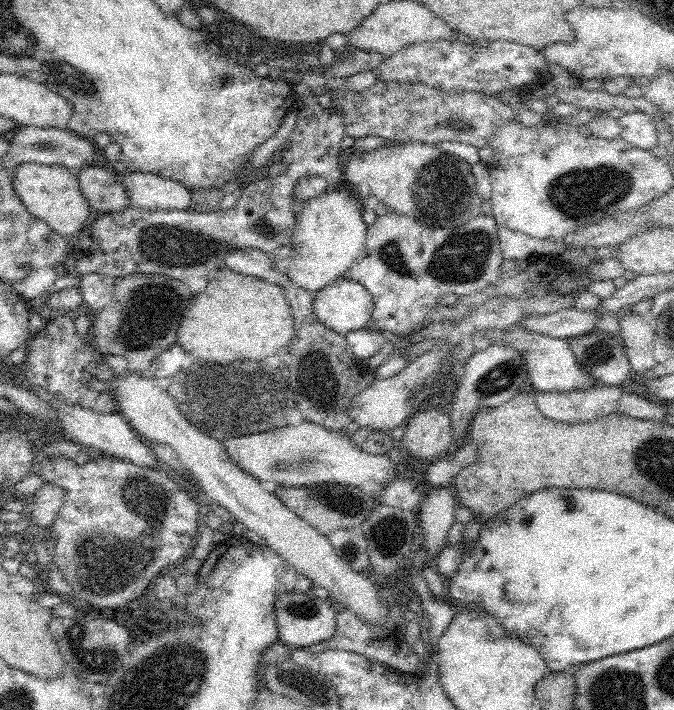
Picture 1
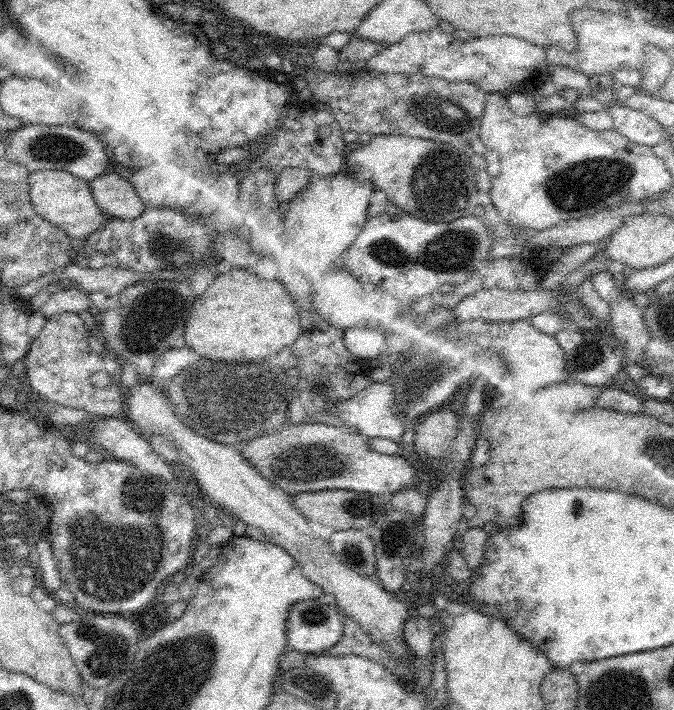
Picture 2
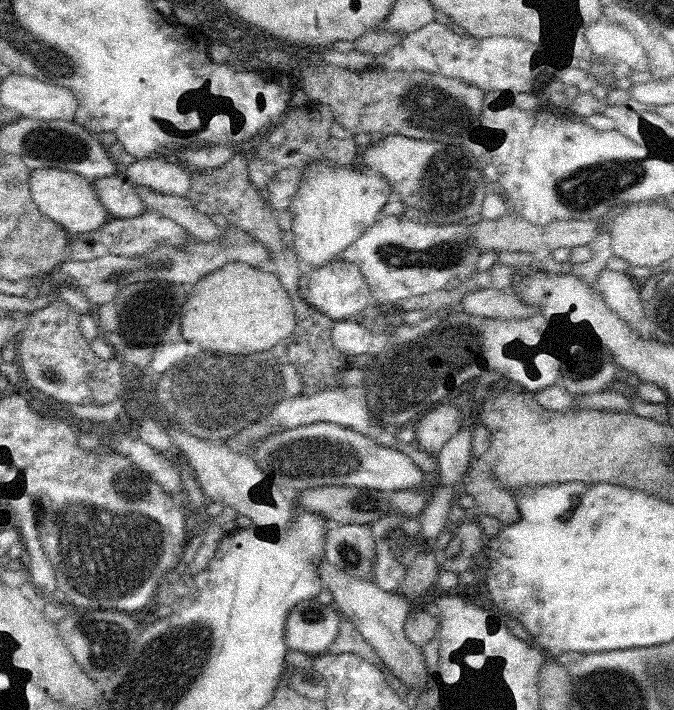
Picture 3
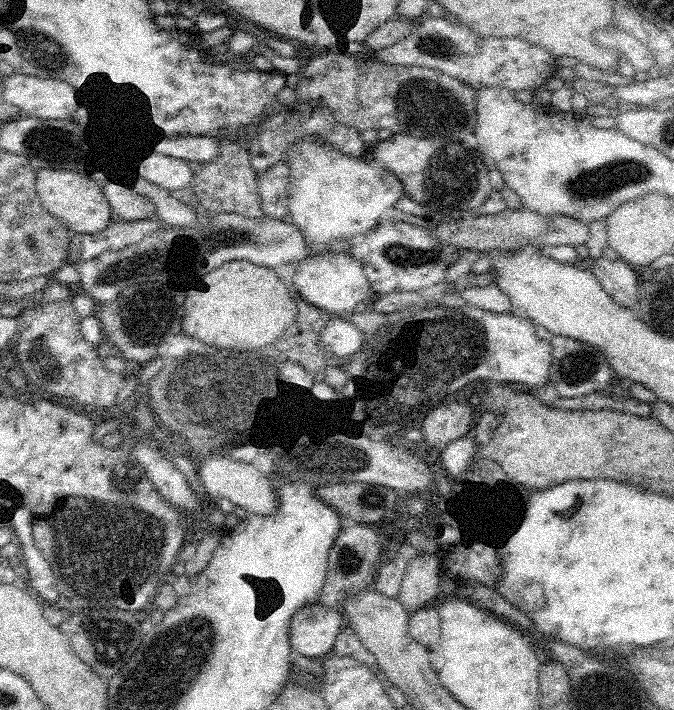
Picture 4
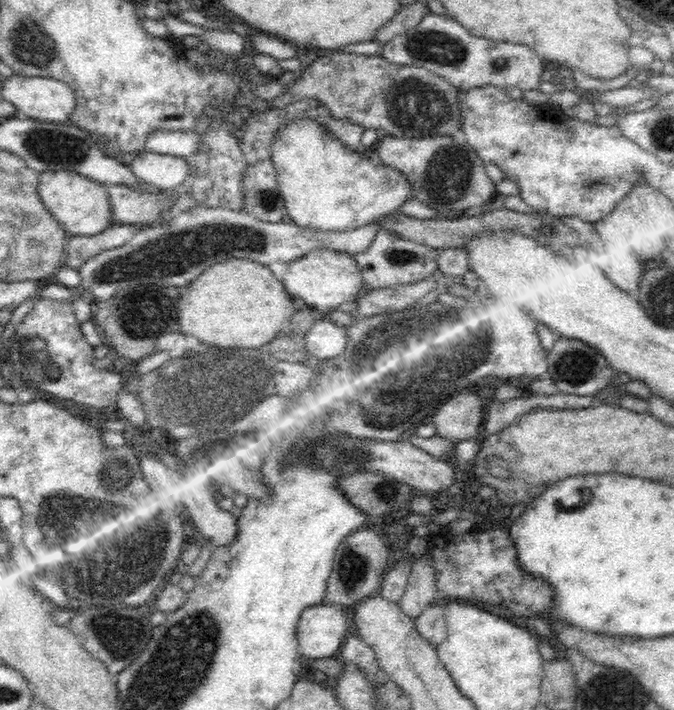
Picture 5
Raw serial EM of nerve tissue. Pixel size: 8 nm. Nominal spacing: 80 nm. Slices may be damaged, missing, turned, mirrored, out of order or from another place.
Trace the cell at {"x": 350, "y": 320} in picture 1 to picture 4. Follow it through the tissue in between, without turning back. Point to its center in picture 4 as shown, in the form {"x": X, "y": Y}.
{"x": 335, "y": 282}

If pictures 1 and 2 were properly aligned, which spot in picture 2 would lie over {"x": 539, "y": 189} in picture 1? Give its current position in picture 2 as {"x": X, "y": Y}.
{"x": 534, "y": 186}

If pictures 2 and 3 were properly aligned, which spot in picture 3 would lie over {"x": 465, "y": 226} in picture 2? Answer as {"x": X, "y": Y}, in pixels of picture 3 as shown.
{"x": 470, "y": 229}

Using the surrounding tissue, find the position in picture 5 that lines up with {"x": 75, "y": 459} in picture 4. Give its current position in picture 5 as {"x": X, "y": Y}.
{"x": 70, "y": 461}

